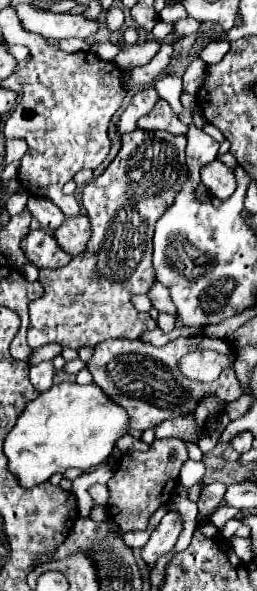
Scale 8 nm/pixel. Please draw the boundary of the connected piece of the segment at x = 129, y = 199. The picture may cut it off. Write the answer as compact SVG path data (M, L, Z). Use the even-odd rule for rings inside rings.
M132 131L122 137L122 147L116 159L106 167L106 171L92 179L84 187L84 207L92 223L92 237L86 251L74 257L66 267L50 271L40 271L40 285L44 287L44 297L30 303L30 329L28 345L38 349L48 343L58 343L62 347L94 347L106 339L138 339L142 333L156 329L154 319L144 319L132 305L132 297L138 293L148 293L156 281L152 267L152 235L162 211L174 203L182 183L188 179L186 167L186 135L170 135L160 131Z

